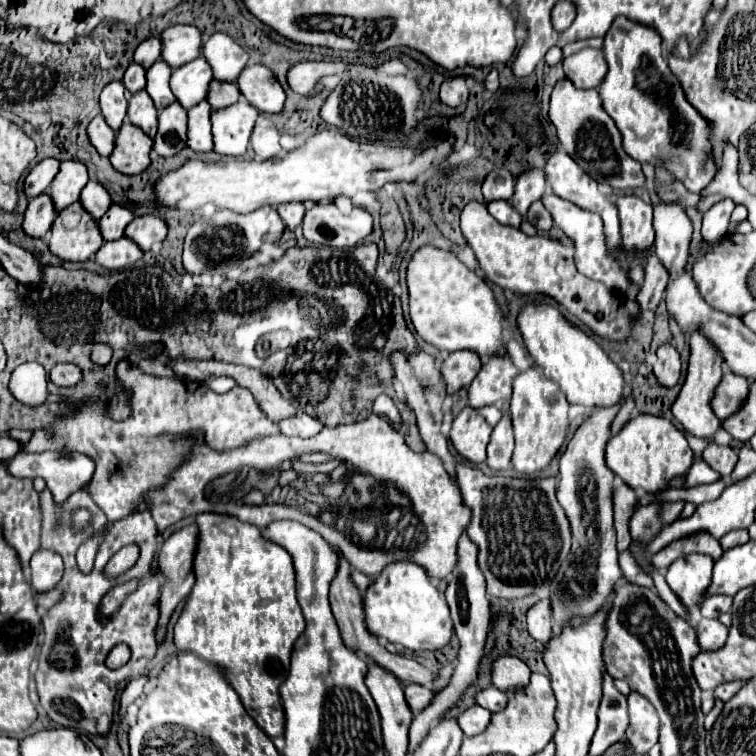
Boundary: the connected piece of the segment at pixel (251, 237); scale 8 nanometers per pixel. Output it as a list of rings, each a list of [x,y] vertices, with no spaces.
[[[272,206],[258,208],[250,214],[236,214],[228,210],[218,210],[210,218],[196,220],[186,234],[182,264],[188,274],[202,274],[206,270],[216,270],[218,266],[236,268],[244,262],[244,256],[250,258],[264,242],[278,242],[284,234],[284,224],[280,214]]]

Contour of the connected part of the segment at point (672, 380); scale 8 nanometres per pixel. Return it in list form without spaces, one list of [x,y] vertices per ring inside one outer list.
[[[664,344],[658,348],[656,354],[658,354],[658,360],[654,364],[656,380],[666,388],[674,388],[680,378],[680,356],[676,348],[670,344]]]

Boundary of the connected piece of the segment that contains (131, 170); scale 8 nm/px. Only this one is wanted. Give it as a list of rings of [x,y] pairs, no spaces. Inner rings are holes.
[[[126,122],[116,136],[116,146],[110,154],[110,162],[122,174],[142,174],[150,166],[150,150],[152,138],[140,132],[140,128],[134,124]]]

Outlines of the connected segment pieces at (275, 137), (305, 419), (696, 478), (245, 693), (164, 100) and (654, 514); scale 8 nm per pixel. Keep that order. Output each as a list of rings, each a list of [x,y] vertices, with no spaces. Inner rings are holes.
[[[256,126],[250,136],[250,146],[262,160],[268,160],[268,158],[278,156],[278,152],[280,152],[278,140],[280,140],[280,134],[276,128],[258,128]]]
[[[296,414],[288,420],[280,420],[278,424],[280,432],[286,436],[300,436],[300,438],[310,438],[320,432],[320,422],[308,414]]]
[[[696,460],[694,466],[688,472],[684,488],[690,488],[694,485],[708,484],[715,482],[720,478],[718,472],[714,472],[712,468],[708,468],[708,464],[704,460]]]
[[[198,514],[198,546],[194,554],[194,588],[186,598],[182,614],[174,626],[174,644],[182,652],[196,652],[202,660],[226,672],[230,686],[238,692],[246,712],[256,720],[256,724],[270,736],[276,738],[284,734],[284,710],[280,704],[278,688],[288,676],[290,652],[296,638],[304,632],[304,616],[296,600],[294,566],[290,554],[278,544],[266,540],[262,532],[248,522],[234,516],[222,518],[216,514]],[[218,520],[234,524],[236,534],[228,536],[216,528]]]
[[[164,60],[154,62],[154,66],[148,68],[148,72],[146,72],[146,78],[148,78],[146,92],[150,94],[150,98],[154,100],[158,110],[164,110],[166,106],[170,106],[176,100],[170,90],[170,84],[168,84],[170,74],[172,74],[172,68]]]
[[[654,504],[654,506],[646,506],[634,512],[634,516],[628,522],[632,540],[648,542],[658,534],[658,530],[662,528],[662,522],[658,520],[658,508],[660,504]]]

